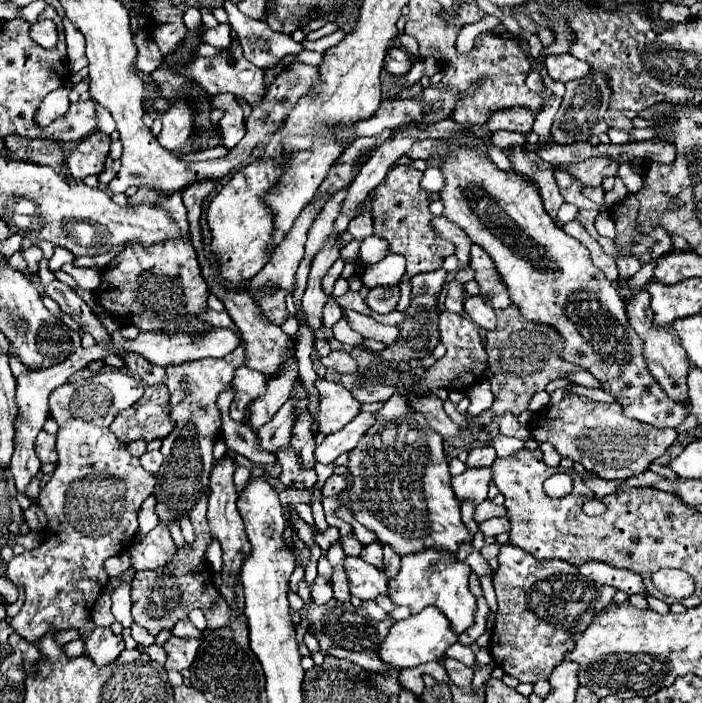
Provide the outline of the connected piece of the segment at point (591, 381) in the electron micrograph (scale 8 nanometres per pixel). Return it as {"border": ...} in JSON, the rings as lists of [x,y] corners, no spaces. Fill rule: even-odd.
{"border":[[[580,370],[578,373],[570,374],[566,377],[570,382],[590,387],[590,388],[598,388],[602,389],[602,385],[599,380],[597,380],[591,373]]]}

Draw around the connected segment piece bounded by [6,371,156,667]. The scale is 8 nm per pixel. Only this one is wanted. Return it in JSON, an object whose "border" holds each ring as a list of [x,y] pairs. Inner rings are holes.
{"border":[[[108,371],[92,375],[88,381],[72,381],[66,385],[60,385],[50,393],[50,415],[58,423],[58,435],[56,435],[56,450],[58,462],[52,479],[42,487],[38,505],[48,515],[48,525],[44,529],[44,543],[34,551],[24,551],[22,555],[12,557],[6,569],[8,581],[24,589],[24,605],[20,613],[8,623],[14,627],[14,631],[24,637],[30,643],[38,643],[38,639],[54,627],[56,631],[62,629],[78,629],[84,639],[84,653],[100,667],[116,661],[116,657],[124,651],[124,639],[122,635],[114,635],[112,629],[96,627],[90,619],[90,609],[96,601],[96,597],[102,593],[102,589],[108,583],[108,573],[104,569],[104,561],[112,555],[124,553],[136,537],[138,521],[136,513],[146,497],[152,495],[156,477],[148,473],[138,457],[134,457],[128,451],[128,445],[122,445],[112,433],[110,423],[114,421],[116,413],[134,405],[144,395],[144,385],[136,381],[132,375],[120,373],[120,371]]]}

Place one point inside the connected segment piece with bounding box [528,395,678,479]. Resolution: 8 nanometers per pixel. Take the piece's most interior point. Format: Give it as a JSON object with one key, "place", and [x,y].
{"place":[598,435]}

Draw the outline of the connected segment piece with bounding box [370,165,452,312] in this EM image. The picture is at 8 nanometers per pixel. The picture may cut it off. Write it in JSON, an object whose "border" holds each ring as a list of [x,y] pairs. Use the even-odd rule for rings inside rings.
{"border":[[[396,165],[388,171],[384,181],[378,185],[378,189],[370,195],[372,199],[372,219],[374,219],[374,235],[388,241],[390,253],[400,253],[406,257],[406,273],[400,282],[400,300],[397,311],[404,312],[411,303],[412,275],[436,271],[442,267],[444,259],[452,255],[452,243],[438,237],[430,225],[432,213],[430,213],[430,193],[420,187],[422,171],[410,167],[410,165]]]}

